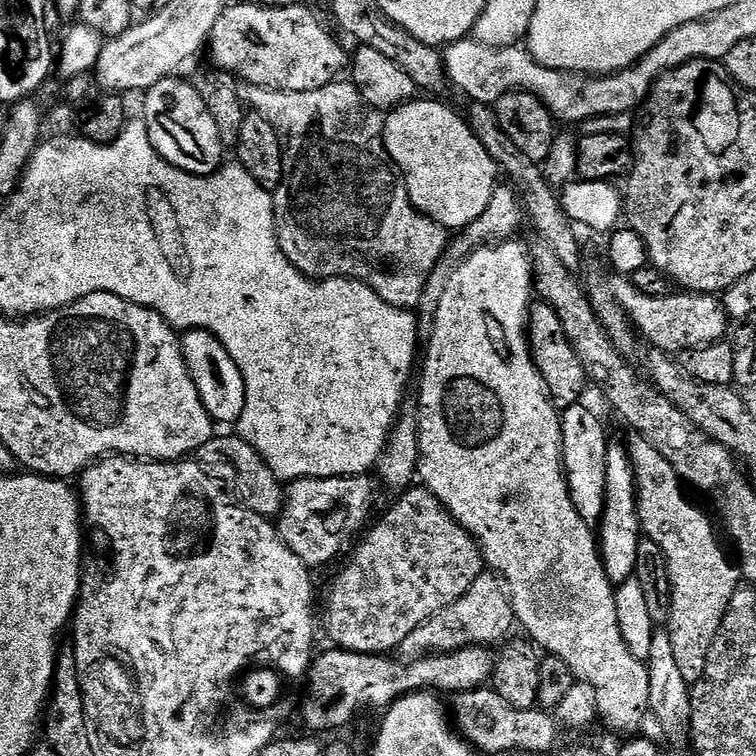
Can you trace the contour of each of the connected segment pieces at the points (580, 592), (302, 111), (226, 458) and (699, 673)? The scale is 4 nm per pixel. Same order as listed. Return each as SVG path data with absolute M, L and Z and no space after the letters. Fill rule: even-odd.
M513 238L503 242L493 242L470 253L451 269L448 285L442 294L442 302L438 302L438 310L432 321L432 331L427 337L428 357L423 357L424 373L420 376L420 467L419 479L423 487L429 488L433 496L442 502L445 510L455 518L476 540L480 552L484 555L485 565L506 585L506 591L512 602L512 615L515 623L525 628L527 639L539 646L549 656L562 658L566 666L581 684L594 686L596 695L596 714L599 723L605 724L612 732L621 732L621 737L632 738L644 724L644 716L649 715L648 699L650 698L650 678L647 663L630 654L626 642L622 638L622 630L618 630L618 610L613 584L608 581L604 563L600 560L600 550L593 529L574 510L574 502L568 493L568 480L564 477L564 451L562 450L562 430L560 429L561 413L554 401L548 397L548 388L536 363L532 360L532 348L528 345L528 313L534 303L534 277L532 274L532 253L529 245L519 244Z
M351 82L327 84L324 88L313 92L273 92L267 88L248 86L243 89L242 99L251 111L264 116L266 122L274 126L280 144L284 147L284 177L275 188L272 198L276 215L276 237L282 254L286 254L290 263L310 280L361 280L366 286L370 286L370 290L374 290L374 294L378 294L378 298L390 302L390 306L409 310L419 309L426 282L432 276L434 269L441 267L443 260L440 259L443 258L444 252L446 256L449 251L450 232L438 222L431 220L429 216L422 215L410 202L410 194L406 190L400 169L396 167L384 145L385 117L366 103L362 94L356 91L355 84Z
M238 434L232 436L213 435L206 446L202 446L194 453L196 463L206 470L206 474L226 494L229 501L235 502L241 508L269 518L279 517L284 509L284 488L282 482L266 466L266 462L254 450L254 446L247 444Z
M635 434L629 437L626 447L636 475L636 509L640 515L640 526L643 535L659 546L668 563L672 612L668 615L666 631L670 634L678 670L691 686L703 678L711 639L722 622L724 611L730 606L742 576L724 557L711 522L684 497L685 489L674 466L670 466L670 462L666 462L666 458L662 458L662 454L646 442L646 438Z

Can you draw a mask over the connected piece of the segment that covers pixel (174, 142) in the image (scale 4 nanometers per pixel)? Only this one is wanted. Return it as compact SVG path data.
M168 76L143 93L142 118L148 127L150 142L167 164L195 176L213 176L225 163L226 146L218 134L218 122L214 114L206 110L206 102L202 94L198 94L195 83L188 81L187 84L180 79Z

